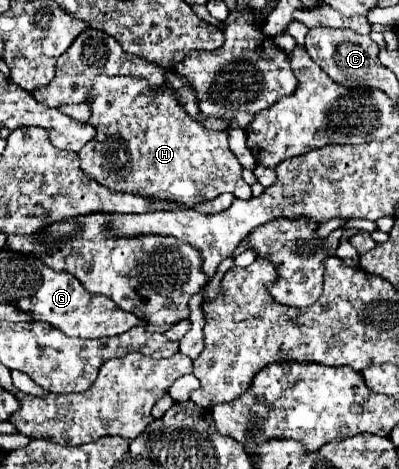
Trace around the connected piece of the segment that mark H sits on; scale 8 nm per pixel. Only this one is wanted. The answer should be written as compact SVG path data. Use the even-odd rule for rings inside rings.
M98 75L94 79L94 89L90 89L88 107L92 113L88 125L94 125L96 137L78 151L78 159L80 169L88 177L94 177L94 181L98 181L100 185L114 189L116 193L176 201L184 207L196 207L226 191L236 195L238 199L252 197L250 185L242 179L244 167L230 151L228 133L214 133L206 129L200 121L190 117L170 87L162 85L162 89L150 89L144 77L134 79Z

